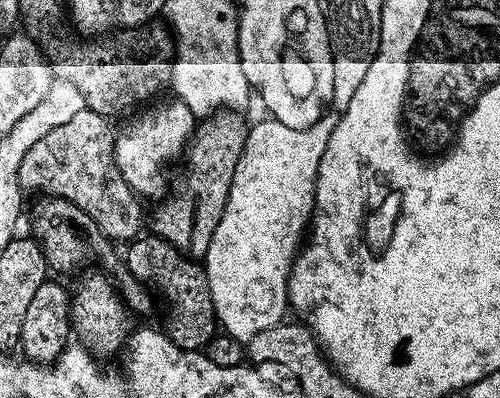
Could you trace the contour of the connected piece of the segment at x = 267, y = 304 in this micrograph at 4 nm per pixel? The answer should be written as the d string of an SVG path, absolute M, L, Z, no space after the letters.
M328 109L316 125L308 129L288 129L288 125L273 117L265 117L251 131L245 132L246 144L232 173L224 213L216 225L216 233L212 233L212 241L204 256L215 320L221 330L234 339L249 341L256 337L256 333L264 333L264 329L272 329L287 318L290 269L294 266L304 232L314 214L314 190L320 157L324 157L324 149L328 149L328 137L332 137L338 117L339 112Z

